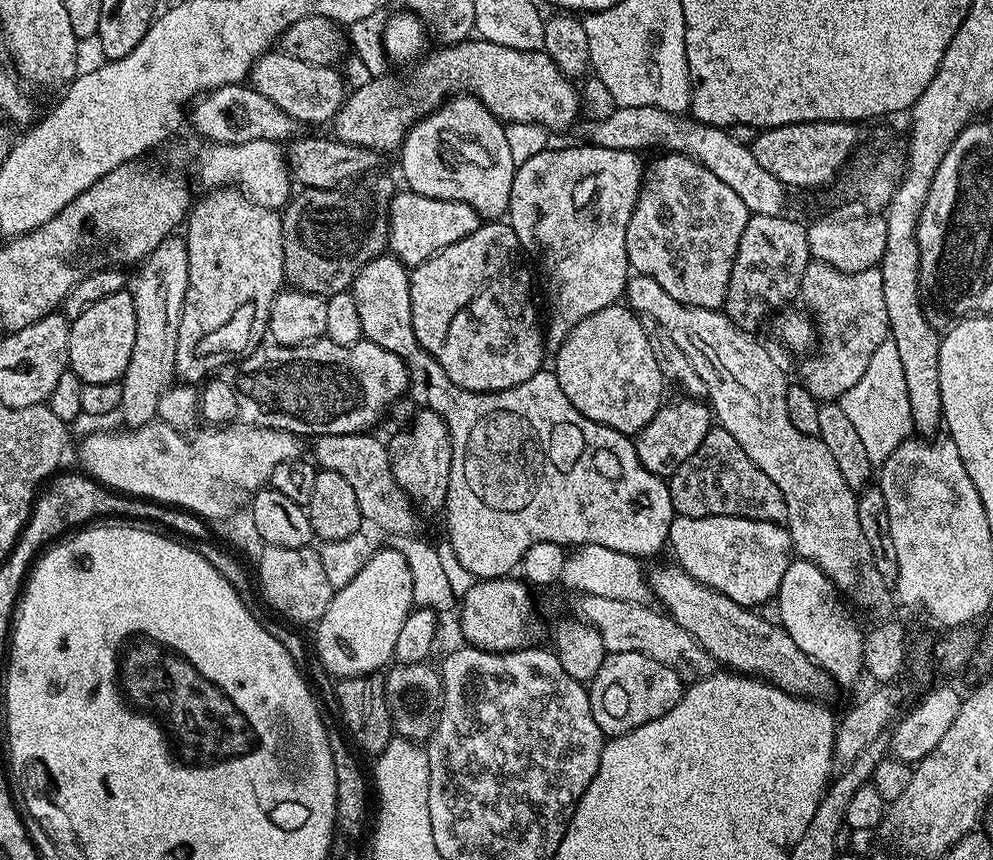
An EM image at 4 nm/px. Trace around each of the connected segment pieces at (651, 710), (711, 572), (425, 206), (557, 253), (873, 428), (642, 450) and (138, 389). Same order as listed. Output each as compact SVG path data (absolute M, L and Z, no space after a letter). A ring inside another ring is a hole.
M610 652L605 655L602 666L598 666L598 674L590 682L588 697L594 722L598 722L605 737L611 738L638 730L638 726L646 726L646 722L654 722L654 718L662 718L662 714L674 710L685 691L680 676L674 674L670 666L662 666L662 662L646 658L646 654Z
M673 515L668 535L670 552L676 555L675 563L689 572L700 584L710 586L726 598L738 602L743 608L755 609L762 602L773 599L786 578L786 570L794 559L792 536L784 524L751 520L741 516L711 516L710 518L690 518Z
M400 190L388 205L388 248L391 255L409 269L414 269L446 246L470 238L481 223L482 217L466 202L426 198L411 190Z
M580 142L580 145L577 148L555 148L555 146L549 146L544 149L543 152L539 152L538 154L534 154L534 158L529 158L527 162L522 162L521 164L517 164L516 173L514 174L514 182L510 186L510 202L508 203L508 211L506 213L506 223L510 225L510 227L514 230L514 234L518 234L518 242L520 243L521 249L529 257L532 256L537 260L538 263L544 267L544 296L548 299L548 324L546 320L546 344L549 349L555 350L560 347L560 344L565 340L568 336L568 332L574 326L578 326L578 322L582 322L582 318L586 318L590 314L594 314L598 310L602 310L606 306L610 306L611 304L617 303L625 295L626 289L628 287L628 281L630 279L630 265L628 263L628 255L626 254L626 226L630 226L630 218L634 214L634 206L638 202L638 198L640 197L640 190L642 187L642 181L644 178L644 173L646 171L645 161L640 161L642 158L640 152L627 152L626 150L614 150L613 148L598 148L594 144L589 144L587 142Z
M889 338L885 340L878 350L874 350L874 361L882 362L888 356L888 381L883 384L882 381L876 380L871 384L874 378L871 371L862 374L858 378L858 383L850 386L846 394L839 399L842 410L850 417L850 422L854 425L854 431L863 438L868 444L866 454L870 457L873 466L879 466L894 454L894 450L903 440L909 439L913 431L912 415L910 414L910 398L904 392L906 390L906 374L902 374L902 361L898 359L898 346ZM873 388L876 392L868 392Z
M680 398L677 404L665 403L658 414L650 418L648 425L641 432L635 433L634 443L640 464L646 466L650 474L672 477L678 466L682 466L682 462L686 462L686 458L690 458L690 454L702 446L702 438L706 438L713 427L714 413L707 403L696 398Z
M183 239L164 240L139 265L136 285L130 288L136 311L134 350L130 354L130 366L126 366L121 386L122 398L118 409L124 415L124 424L137 428L157 419L158 398L173 383L176 376L176 347L178 346L178 322L182 318L182 302L188 285L188 250Z

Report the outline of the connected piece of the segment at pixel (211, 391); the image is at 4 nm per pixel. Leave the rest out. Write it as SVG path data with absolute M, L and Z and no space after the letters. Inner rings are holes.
M327 338L297 344L294 348L268 342L254 349L243 360L221 368L203 388L199 393L198 412L203 419L205 416L212 426L249 424L255 428L286 430L301 438L367 433L375 429L372 427L379 422L380 415L388 408L388 403L407 393L408 367L402 358L398 358L398 354L382 350L382 346L363 338L350 346L338 346Z

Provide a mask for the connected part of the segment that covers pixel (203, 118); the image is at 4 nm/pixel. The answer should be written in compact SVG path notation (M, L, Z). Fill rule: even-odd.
M244 82L227 84L201 95L191 105L190 124L205 136L205 141L214 144L245 144L255 140L288 142L297 135L298 129L297 120L290 118L290 114L274 106L274 102Z

